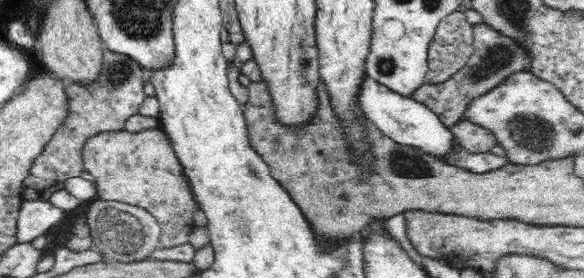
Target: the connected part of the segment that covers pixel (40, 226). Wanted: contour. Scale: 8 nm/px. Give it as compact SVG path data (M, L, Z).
M21 199L20 202L16 224L17 243L34 241L66 217L66 211L56 208L49 201Z

